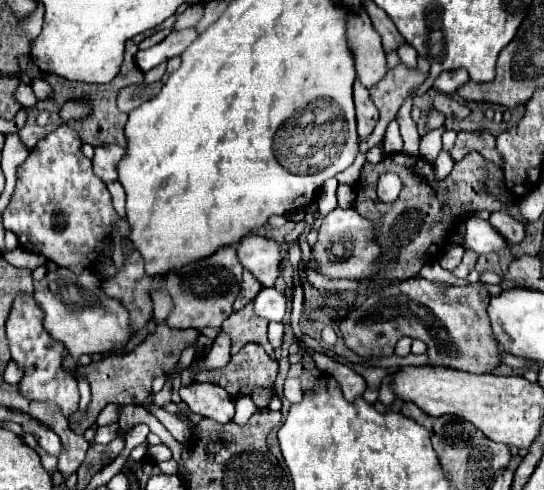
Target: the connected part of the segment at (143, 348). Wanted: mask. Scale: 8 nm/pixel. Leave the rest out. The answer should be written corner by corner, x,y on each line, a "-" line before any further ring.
157,325
155,331
149,333
147,339
139,347
135,347
135,351
131,351
127,355
111,355
99,363
89,363
87,367
79,367
73,375
75,377
81,375
89,381
91,403
83,415
81,415
81,411
75,411
69,415
71,431
75,431
77,435
83,435
89,427
95,425
99,411
107,403
127,405
127,403
135,401
135,403
143,405
143,401
147,399
147,395
151,391
151,381
159,375
169,375
171,369
175,367
175,363
179,361
181,351
187,345
191,345
197,337
199,337
199,331
195,331
195,329
171,329
167,325

